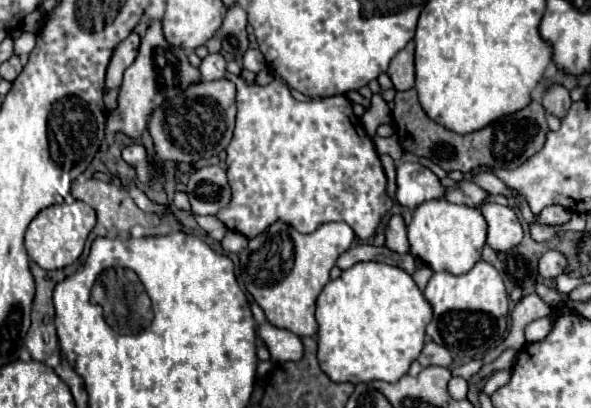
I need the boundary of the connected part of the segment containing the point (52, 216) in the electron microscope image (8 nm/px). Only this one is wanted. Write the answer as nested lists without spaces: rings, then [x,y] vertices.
[[[74,200],[72,204],[54,204],[44,208],[28,226],[26,230],[26,252],[28,256],[44,270],[62,270],[76,262],[84,250],[86,238],[96,226],[96,212],[80,202]]]

